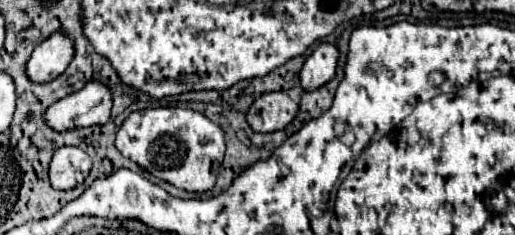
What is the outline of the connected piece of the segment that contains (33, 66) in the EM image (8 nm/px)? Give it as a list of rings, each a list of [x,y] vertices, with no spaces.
[[[54,31],[48,39],[36,45],[26,73],[36,83],[48,83],[62,75],[74,59],[74,43],[64,31]]]

